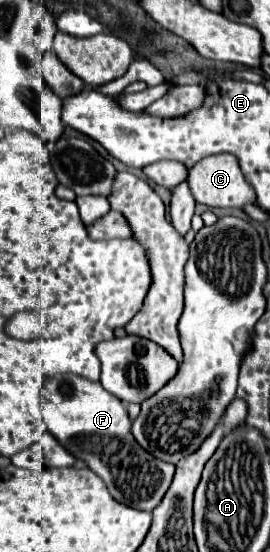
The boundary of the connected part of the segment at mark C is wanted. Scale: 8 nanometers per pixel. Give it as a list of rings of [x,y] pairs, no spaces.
[[[215,154],[207,156],[205,160],[199,160],[195,166],[189,168],[187,184],[193,192],[195,202],[207,208],[241,208],[245,204],[253,204],[253,188],[243,178],[237,158],[231,154]]]

